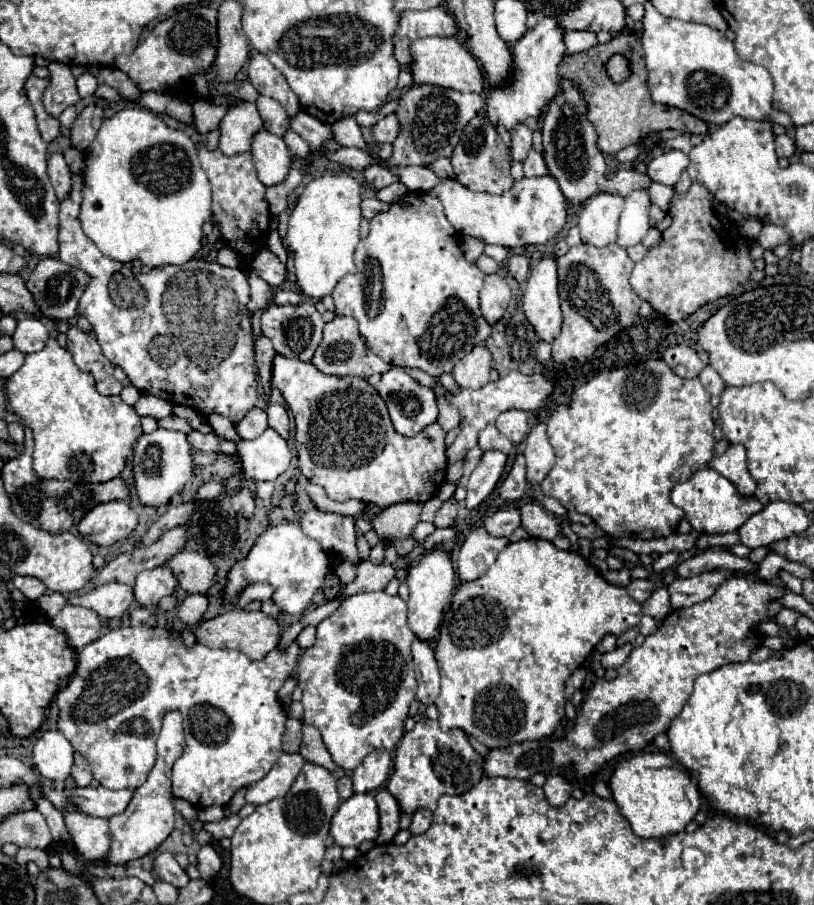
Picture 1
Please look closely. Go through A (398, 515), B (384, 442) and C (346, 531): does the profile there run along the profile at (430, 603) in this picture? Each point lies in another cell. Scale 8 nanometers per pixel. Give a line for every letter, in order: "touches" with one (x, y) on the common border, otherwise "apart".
A: apart
B: apart
C: apart

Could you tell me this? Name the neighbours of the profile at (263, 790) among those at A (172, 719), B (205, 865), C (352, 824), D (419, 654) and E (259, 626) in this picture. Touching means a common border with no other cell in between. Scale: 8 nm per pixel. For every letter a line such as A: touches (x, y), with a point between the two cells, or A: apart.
A: apart
B: apart
C: apart
D: apart
E: apart

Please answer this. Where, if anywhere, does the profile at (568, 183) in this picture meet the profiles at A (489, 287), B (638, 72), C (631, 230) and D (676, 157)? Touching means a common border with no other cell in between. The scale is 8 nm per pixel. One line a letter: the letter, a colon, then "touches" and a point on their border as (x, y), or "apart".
A: apart
B: touches (590, 121)
C: touches (635, 189)
D: touches (649, 176)

